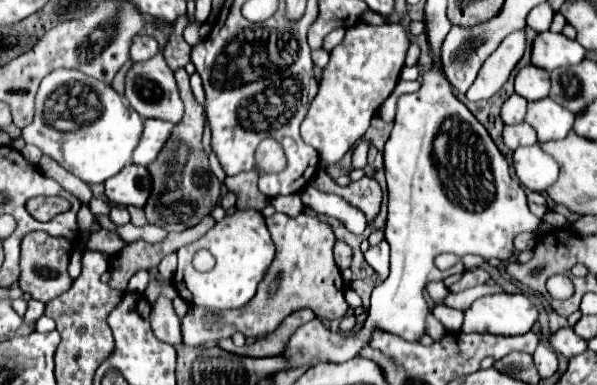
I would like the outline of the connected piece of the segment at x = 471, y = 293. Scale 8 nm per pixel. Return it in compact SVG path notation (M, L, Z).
M482 284L482 286L474 286L474 288L468 288L460 294L448 294L446 298L446 304L452 306L452 308L460 308L460 310L466 310L476 298L480 296L488 296L488 294L496 294L496 292L504 292L504 288L500 284Z

